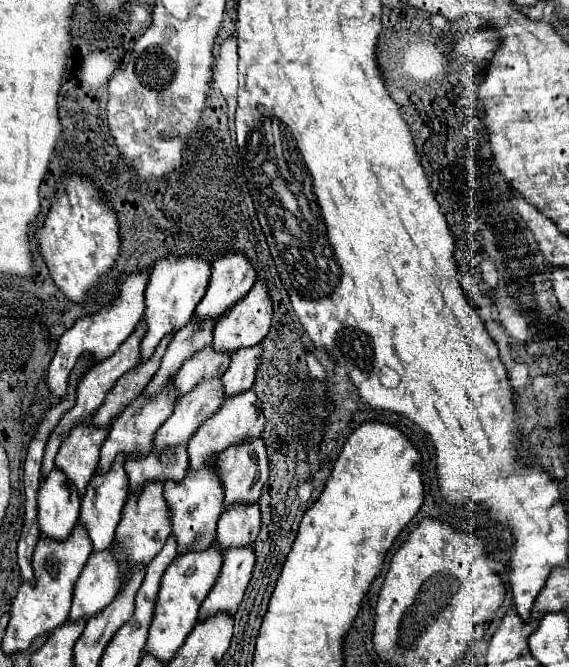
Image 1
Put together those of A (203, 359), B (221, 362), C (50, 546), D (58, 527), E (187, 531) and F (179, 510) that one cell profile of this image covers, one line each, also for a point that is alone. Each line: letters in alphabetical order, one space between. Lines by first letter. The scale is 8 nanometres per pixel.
A B
C
D
E F

